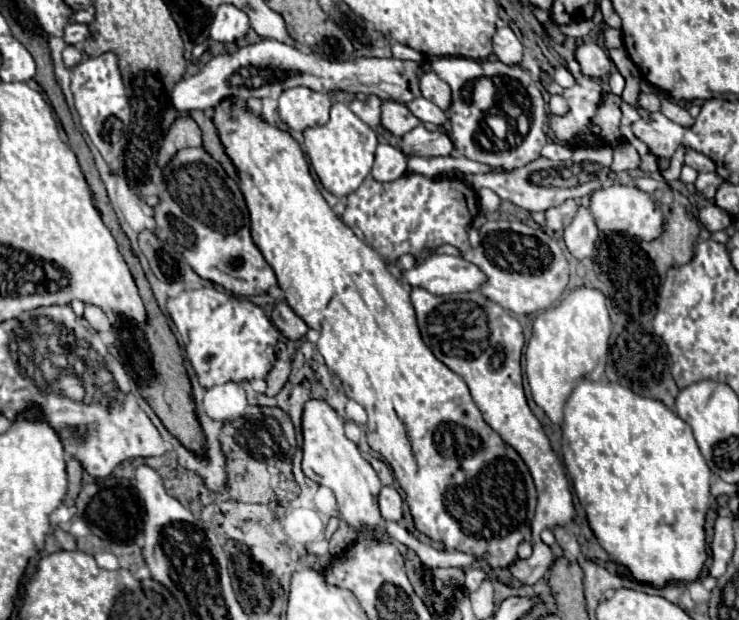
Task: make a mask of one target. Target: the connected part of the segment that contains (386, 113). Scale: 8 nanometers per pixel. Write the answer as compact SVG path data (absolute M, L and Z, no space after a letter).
M382 101L382 127L390 131L394 137L406 135L410 129L420 125L420 121L408 111L406 105L396 101Z

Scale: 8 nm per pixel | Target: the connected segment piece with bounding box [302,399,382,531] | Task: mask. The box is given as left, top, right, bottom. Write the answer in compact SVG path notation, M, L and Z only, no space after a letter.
M310 399L306 401L302 413L302 437L304 437L304 445L302 445L304 475L332 489L338 501L338 511L350 527L354 529L366 527L368 531L374 531L382 523L378 511L378 491L382 485L372 465L360 455L356 443L352 443L344 435L344 419L326 401Z

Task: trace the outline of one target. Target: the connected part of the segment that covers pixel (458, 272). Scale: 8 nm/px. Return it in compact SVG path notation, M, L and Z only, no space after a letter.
M432 255L406 271L402 281L410 287L422 287L432 295L450 295L476 291L486 277L474 263L468 263L462 257Z

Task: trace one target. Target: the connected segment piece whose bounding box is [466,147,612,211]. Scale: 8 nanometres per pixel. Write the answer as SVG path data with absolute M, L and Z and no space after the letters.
M580 147L580 149L574 149L572 159L564 161L564 163L538 157L520 169L466 175L466 183L472 189L488 187L500 199L510 201L512 205L522 207L526 211L546 211L554 205L560 205L566 199L580 199L584 195L590 195L592 191L600 189L610 175L610 163L612 163L612 147L598 147L598 149Z

